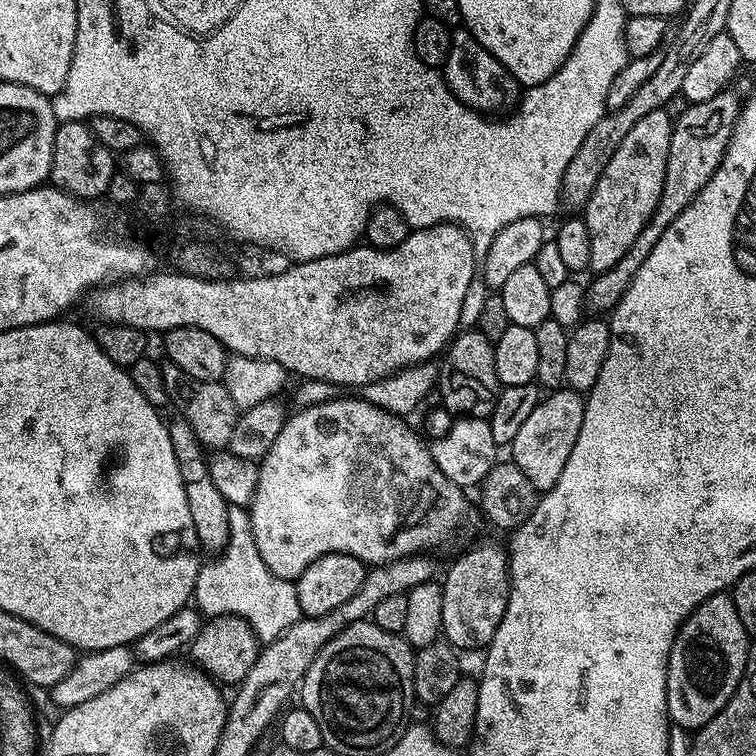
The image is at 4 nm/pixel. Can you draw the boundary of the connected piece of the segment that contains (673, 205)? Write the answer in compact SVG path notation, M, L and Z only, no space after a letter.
M722 91L710 98L710 102L688 104L687 111L682 116L675 117L666 166L666 182L660 195L660 204L652 215L652 221L642 230L642 234L638 234L634 246L630 246L627 254L618 258L618 262L610 270L591 277L592 285L589 283L586 288L586 304L591 311L592 308L596 311L593 313L608 314L618 306L630 282L634 282L634 274L638 274L638 270L642 270L642 262L650 258L650 250L654 250L658 238L662 238L670 222L674 222L674 218L678 218L678 214L682 214L686 206L690 206L702 186L706 186L706 182L710 182L710 178L718 170L742 107L742 96L740 98L738 93L732 91Z

